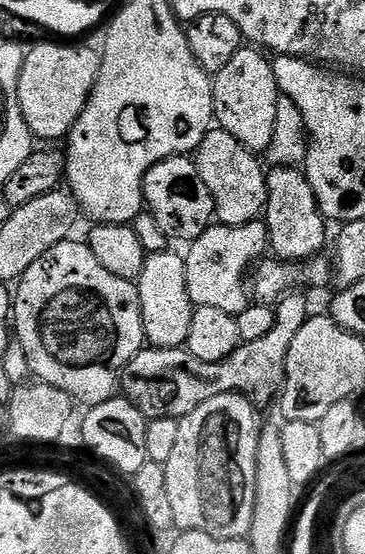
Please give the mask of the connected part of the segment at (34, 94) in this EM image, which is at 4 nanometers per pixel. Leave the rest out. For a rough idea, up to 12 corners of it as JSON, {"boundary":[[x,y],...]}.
{"boundary":[[88,46],[24,55],[22,116],[37,139],[67,139],[100,71]]}

